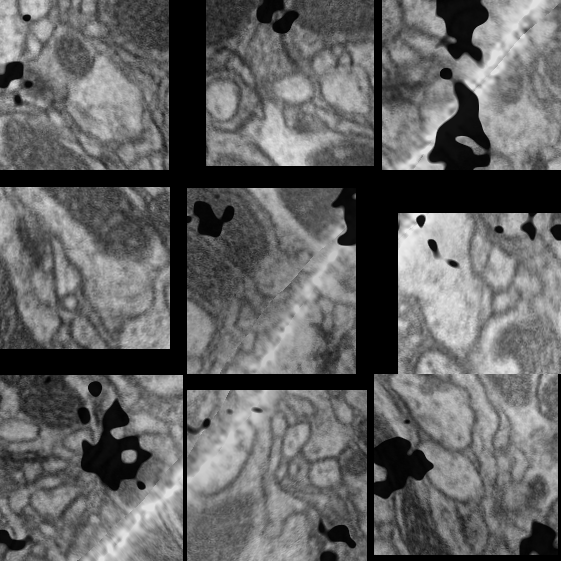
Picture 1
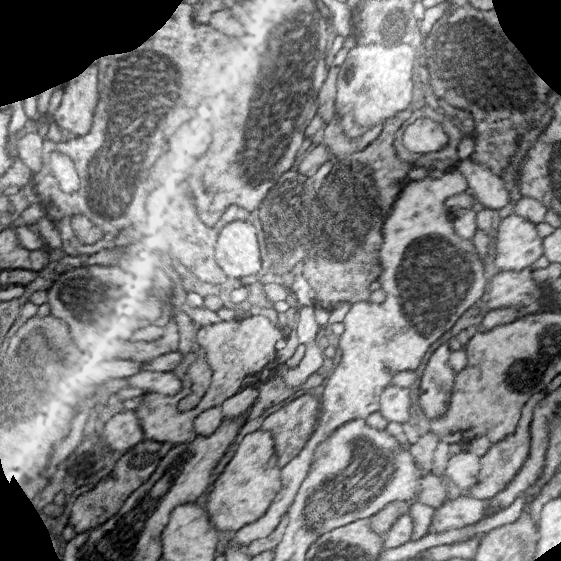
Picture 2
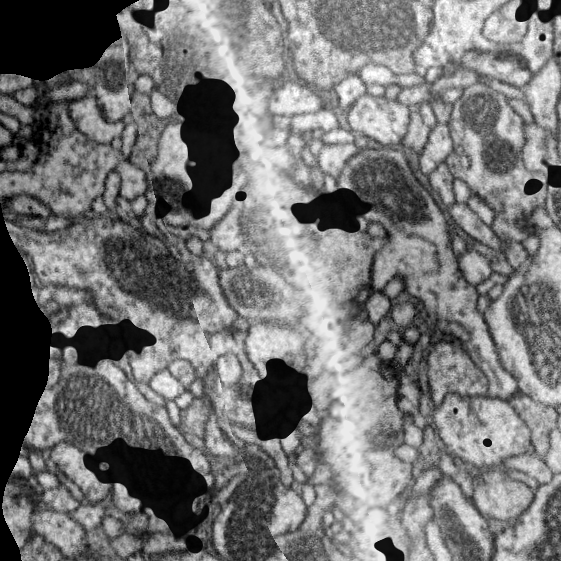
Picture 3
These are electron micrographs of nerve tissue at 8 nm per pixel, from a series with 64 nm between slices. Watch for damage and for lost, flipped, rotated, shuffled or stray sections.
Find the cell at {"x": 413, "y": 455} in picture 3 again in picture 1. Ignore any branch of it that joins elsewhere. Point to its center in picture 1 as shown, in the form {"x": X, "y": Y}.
{"x": 342, "y": 409}

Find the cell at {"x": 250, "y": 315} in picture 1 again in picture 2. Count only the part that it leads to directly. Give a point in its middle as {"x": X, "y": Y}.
{"x": 276, "y": 292}

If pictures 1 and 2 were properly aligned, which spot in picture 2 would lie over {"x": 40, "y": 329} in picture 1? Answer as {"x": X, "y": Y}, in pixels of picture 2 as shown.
{"x": 153, "y": 159}

